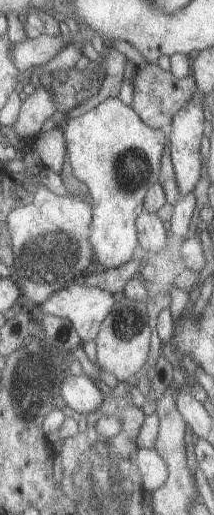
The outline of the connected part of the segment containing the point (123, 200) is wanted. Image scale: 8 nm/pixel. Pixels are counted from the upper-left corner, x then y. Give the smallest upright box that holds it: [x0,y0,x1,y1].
[63,97,169,269]

